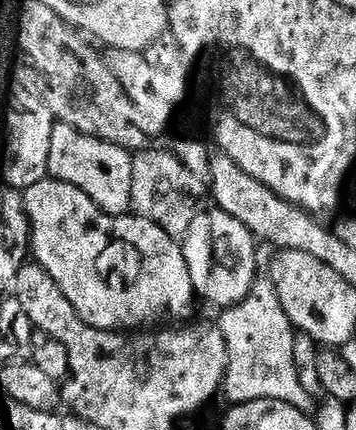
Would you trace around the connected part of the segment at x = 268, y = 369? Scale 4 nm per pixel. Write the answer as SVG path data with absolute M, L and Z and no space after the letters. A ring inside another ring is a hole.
M270 280L253 281L245 298L232 306L223 307L219 313L218 328L224 333L230 351L230 365L226 371L226 394L228 390L229 403L239 404L259 398L273 398L297 406L302 411L311 411L314 400L312 402L303 380L300 379L298 358L296 362L297 335L278 300L274 284Z

